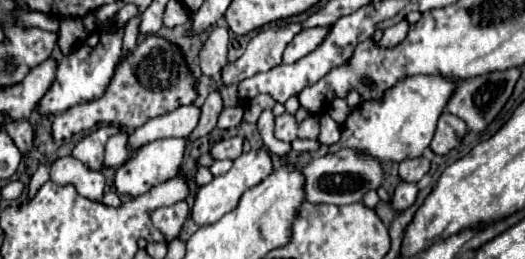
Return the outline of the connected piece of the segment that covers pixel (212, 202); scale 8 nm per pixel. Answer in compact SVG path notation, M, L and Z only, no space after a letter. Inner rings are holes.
M260 149L260 151L248 151L248 153L242 153L232 169L226 173L226 175L220 175L220 177L214 177L208 185L202 185L196 193L196 199L194 199L194 207L192 207L192 213L190 213L190 219L204 227L204 225L212 225L216 223L224 213L232 211L236 205L238 205L238 199L240 195L258 185L260 181L264 181L268 175L272 173L272 159L270 159L270 153L266 149Z

